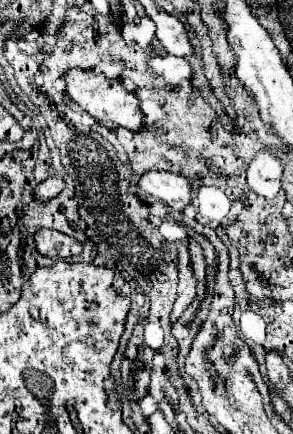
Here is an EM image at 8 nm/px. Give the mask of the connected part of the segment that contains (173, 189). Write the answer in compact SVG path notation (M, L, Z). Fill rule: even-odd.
M150 170L142 174L138 186L174 210L184 210L188 206L188 180L182 174Z

